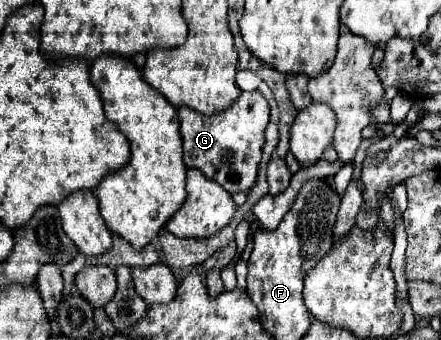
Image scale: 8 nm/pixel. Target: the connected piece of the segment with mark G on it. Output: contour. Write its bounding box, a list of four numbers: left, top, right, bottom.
[178,91,270,193]

